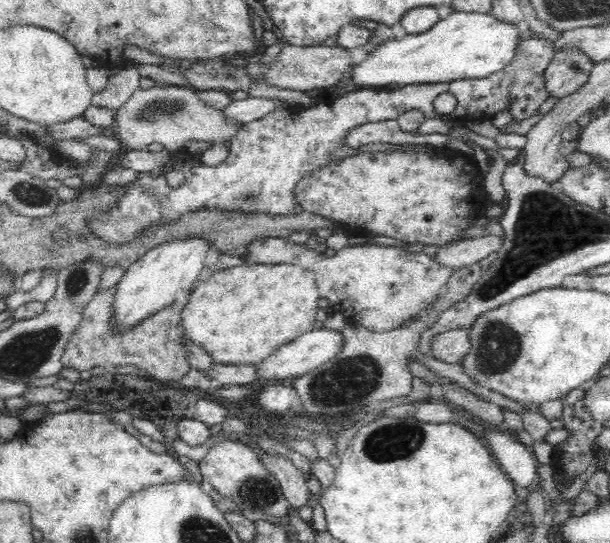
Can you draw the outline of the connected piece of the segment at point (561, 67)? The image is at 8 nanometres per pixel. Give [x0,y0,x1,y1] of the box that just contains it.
[544,48,594,99]

